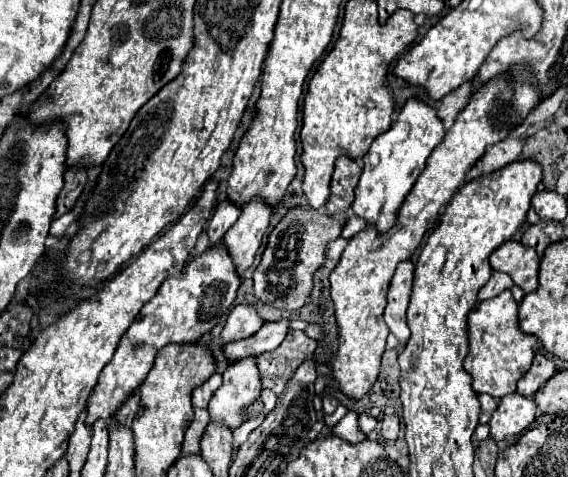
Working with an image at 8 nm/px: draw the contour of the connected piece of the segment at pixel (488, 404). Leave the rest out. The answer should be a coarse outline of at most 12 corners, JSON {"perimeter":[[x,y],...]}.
{"perimeter":[[479,395],[481,409],[479,421],[487,423],[497,409],[497,399]]}

